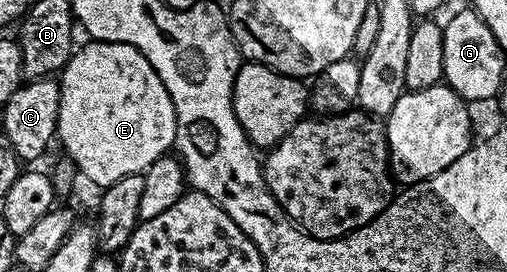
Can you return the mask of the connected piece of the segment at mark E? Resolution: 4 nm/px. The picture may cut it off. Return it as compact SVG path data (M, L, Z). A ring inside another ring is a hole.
M89 40L88 45L84 45L73 52L71 59L66 63L66 67L59 74L60 83L60 106L58 107L58 123L56 131L58 141L64 144L67 160L76 166L81 178L89 177L94 184L99 187L107 187L118 183L118 179L126 179L135 173L143 173L150 168L159 157L165 156L176 144L176 108L162 83L162 79L154 71L152 64L133 45L126 43L110 43L109 41Z

